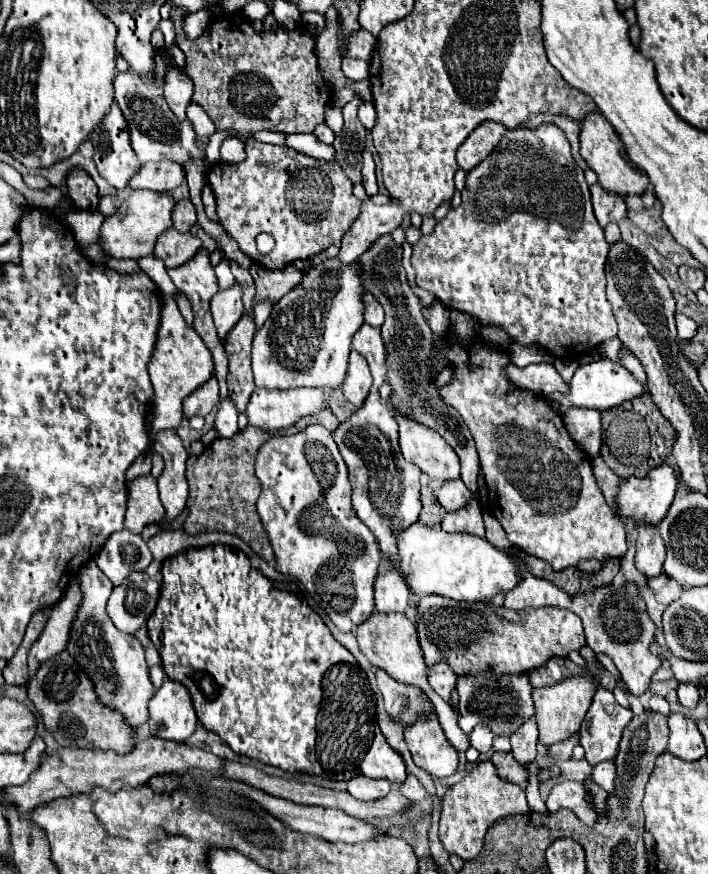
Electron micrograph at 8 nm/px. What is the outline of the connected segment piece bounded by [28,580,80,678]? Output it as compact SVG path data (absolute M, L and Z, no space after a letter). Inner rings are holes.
M78 580L70 584L62 600L52 608L52 614L40 634L40 638L32 644L28 652L28 676L32 678L40 664L56 656L58 652L64 650L66 640L68 640L68 630L70 630L70 620L74 620L74 612L78 608Z

